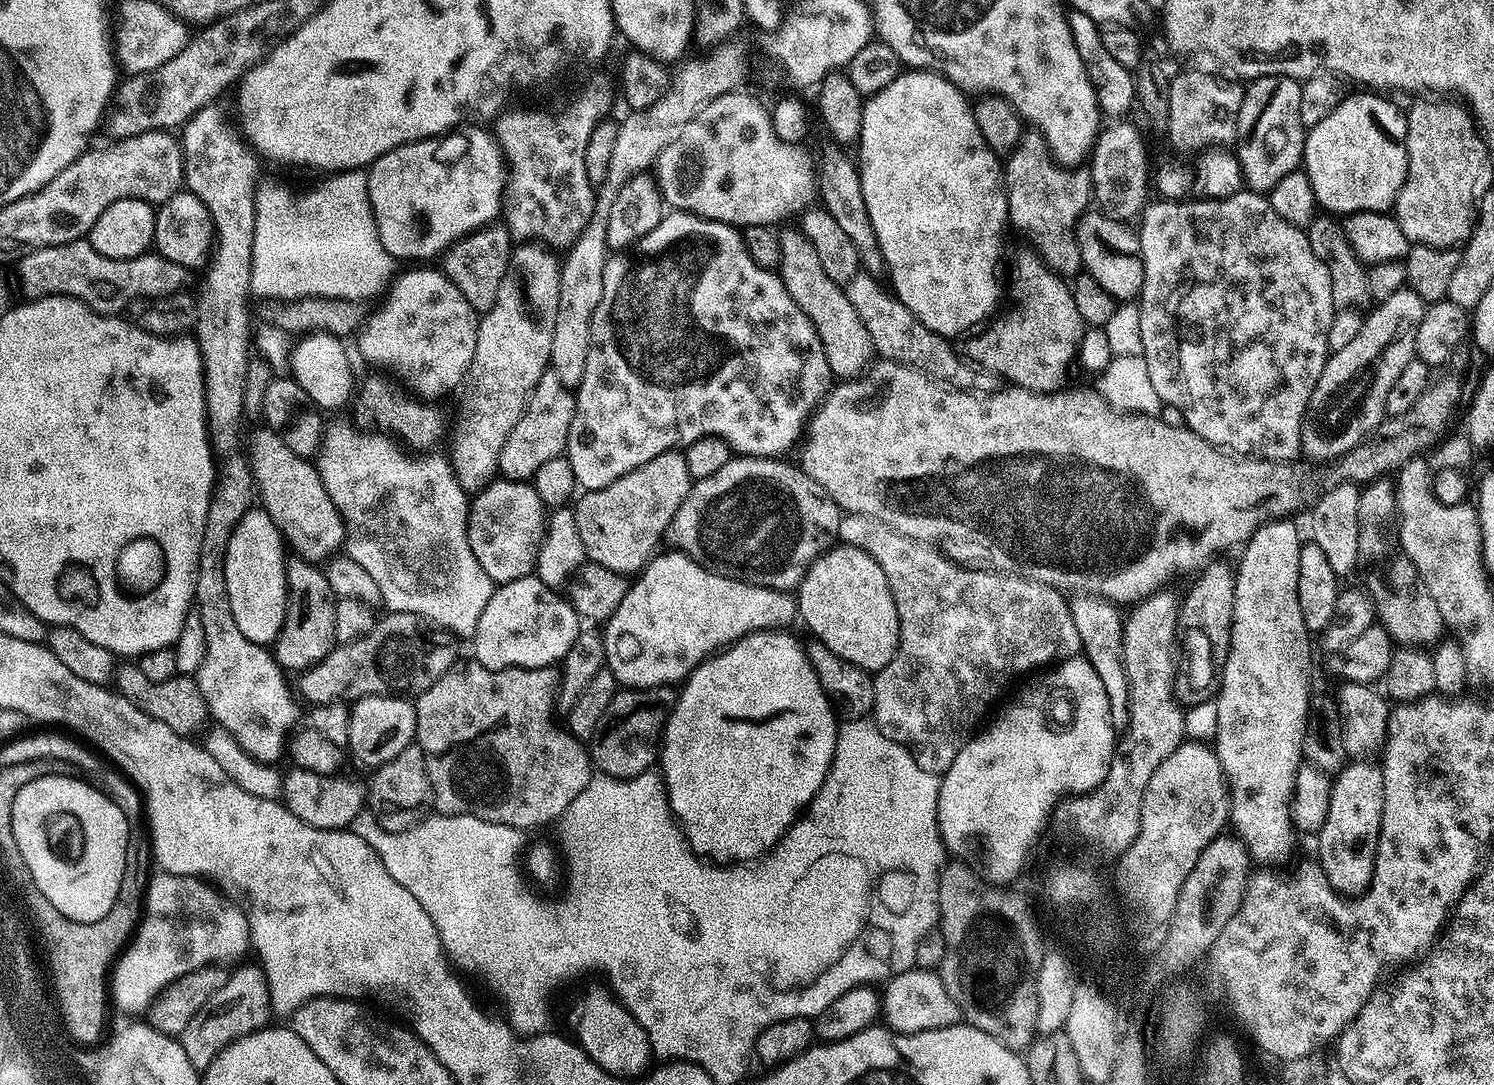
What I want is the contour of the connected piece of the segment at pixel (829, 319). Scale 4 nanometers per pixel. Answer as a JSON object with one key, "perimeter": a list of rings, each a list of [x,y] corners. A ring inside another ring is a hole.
{"perimeter":[[[796,226],[795,228],[788,228],[785,232],[781,231],[779,237],[780,266],[778,275],[781,282],[786,286],[790,298],[794,298],[798,310],[802,310],[802,314],[806,314],[806,318],[810,318],[810,322],[826,350],[826,362],[833,377],[855,378],[861,375],[869,367],[874,351],[866,325],[858,316],[858,311],[854,310],[854,305],[847,297],[845,289],[838,282],[834,282],[834,278],[826,275],[826,269],[822,267],[822,262],[818,259],[818,250],[814,250],[814,242],[806,236],[803,230]]]}

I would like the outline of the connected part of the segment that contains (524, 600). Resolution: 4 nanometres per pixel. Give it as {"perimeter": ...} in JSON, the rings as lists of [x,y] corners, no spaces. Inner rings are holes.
{"perimeter":[[[531,575],[499,585],[493,591],[486,610],[482,610],[482,618],[478,618],[470,644],[476,651],[474,659],[492,672],[507,668],[550,668],[563,661],[581,631],[582,618],[567,599]]]}

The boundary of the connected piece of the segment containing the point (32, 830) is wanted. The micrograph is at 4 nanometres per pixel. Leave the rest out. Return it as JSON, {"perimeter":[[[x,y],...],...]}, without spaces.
{"perimeter":[[[53,774],[43,776],[34,782],[30,782],[26,786],[22,786],[22,790],[18,790],[18,794],[14,798],[14,814],[12,815],[13,838],[16,847],[21,850],[22,858],[26,860],[26,864],[32,867],[32,871],[38,874],[40,879],[40,887],[48,892],[57,907],[64,908],[64,913],[74,917],[78,922],[87,922],[88,919],[95,916],[104,916],[104,912],[110,912],[114,906],[114,902],[118,898],[118,890],[122,886],[122,874],[126,870],[126,842],[128,841],[128,815],[121,810],[120,805],[112,799],[107,791],[95,788],[88,784],[87,779],[80,778],[75,780],[69,774]]]}

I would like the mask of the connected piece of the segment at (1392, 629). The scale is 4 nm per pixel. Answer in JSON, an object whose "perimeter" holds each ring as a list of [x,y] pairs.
{"perimeter":[[[1396,554],[1384,572],[1384,580],[1370,581],[1366,584],[1366,591],[1372,597],[1372,603],[1378,613],[1378,623],[1392,635],[1397,645],[1432,646],[1445,633],[1442,610],[1438,610],[1434,594],[1426,590],[1426,582],[1422,582],[1414,562],[1410,562],[1408,556]]]}

